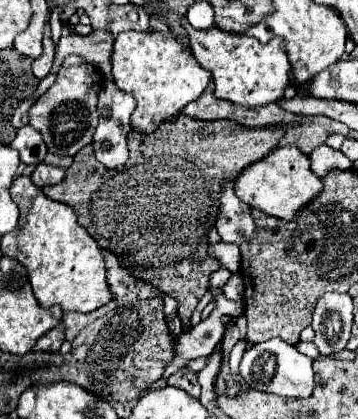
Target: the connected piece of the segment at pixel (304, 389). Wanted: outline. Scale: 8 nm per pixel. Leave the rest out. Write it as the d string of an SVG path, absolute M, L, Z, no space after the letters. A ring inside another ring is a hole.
M269 339L265 343L253 345L243 353L241 359L241 377L249 383L251 389L285 395L285 397L311 397L313 393L313 359L299 353L293 345L283 339Z

